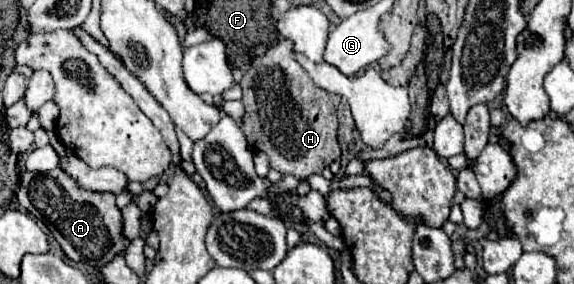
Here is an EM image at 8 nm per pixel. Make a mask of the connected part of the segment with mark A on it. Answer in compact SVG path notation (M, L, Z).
M63 168L51 172L23 172L17 200L23 208L35 214L55 236L63 252L73 262L83 262L95 268L107 264L115 254L125 252L129 240L121 236L121 210L115 206L115 194L83 190Z

